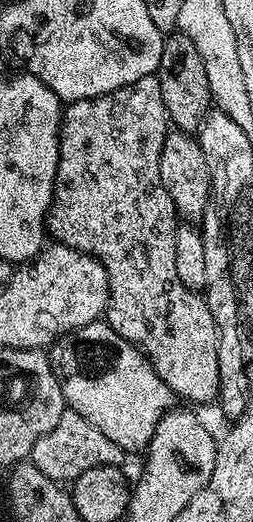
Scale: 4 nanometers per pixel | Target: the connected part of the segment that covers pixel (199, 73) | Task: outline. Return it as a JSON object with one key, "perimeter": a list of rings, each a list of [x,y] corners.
{"perimeter":[[[176,31],[165,36],[158,76],[169,122],[179,132],[199,134],[204,120],[213,112],[214,102],[210,91],[210,79],[206,79],[202,55],[198,55],[198,47],[194,47],[194,43],[190,43],[190,39],[183,33]]]}

